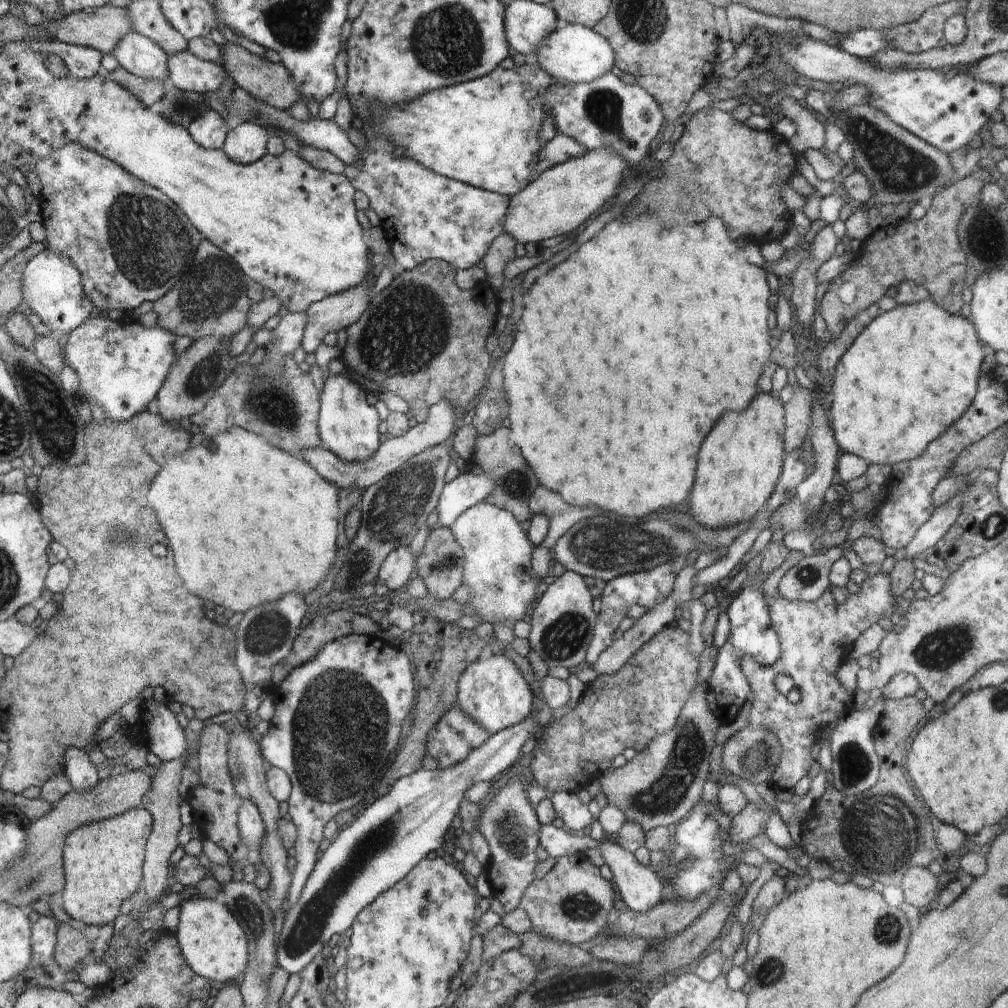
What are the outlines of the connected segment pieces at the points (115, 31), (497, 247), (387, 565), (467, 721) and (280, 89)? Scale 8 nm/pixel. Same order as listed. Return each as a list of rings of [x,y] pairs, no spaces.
[[[104,5],[103,7],[94,7],[87,12],[74,11],[64,13],[59,17],[52,19],[44,19],[39,28],[45,33],[47,40],[45,42],[66,43],[67,45],[82,45],[90,47],[105,54],[112,54],[119,44],[119,40],[124,35],[131,33],[133,26],[131,23],[130,13],[127,8],[113,7],[112,5]]]
[[[506,231],[494,240],[490,250],[483,259],[485,264],[484,270],[488,276],[487,282],[491,287],[500,290],[503,286],[503,272],[506,263],[516,257],[514,249],[516,248],[516,240]]]
[[[408,546],[395,548],[381,564],[376,582],[384,583],[390,591],[402,588],[414,577],[415,559]]]
[[[452,707],[427,732],[427,753],[438,762],[437,769],[451,769],[466,761],[491,736],[467,712]]]
[[[231,42],[223,49],[221,48],[221,52],[222,65],[228,70],[230,80],[253,97],[283,111],[288,111],[296,101],[303,100],[289,75],[288,69],[282,62],[270,62],[265,56],[256,56],[242,45],[235,45]]]

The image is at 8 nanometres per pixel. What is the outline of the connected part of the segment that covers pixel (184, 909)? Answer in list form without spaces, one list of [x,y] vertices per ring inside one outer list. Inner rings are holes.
[[[194,896],[180,904],[179,923],[175,932],[179,947],[195,973],[216,982],[238,982],[250,963],[247,935],[236,916],[216,899]]]

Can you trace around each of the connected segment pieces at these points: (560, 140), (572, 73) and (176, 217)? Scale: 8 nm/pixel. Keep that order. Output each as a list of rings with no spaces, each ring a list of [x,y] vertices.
[[[558,133],[539,152],[539,162],[535,164],[535,174],[538,176],[542,171],[548,170],[548,168],[569,158],[582,156],[585,152],[586,148],[579,142]]]
[[[562,23],[560,28],[555,28],[539,47],[536,47],[532,59],[553,79],[589,83],[611,70],[615,65],[615,51],[612,44],[594,28],[576,23]]]
[[[69,145],[63,149],[58,149],[49,157],[41,158],[40,163],[36,163],[32,167],[43,184],[39,201],[43,206],[41,214],[43,216],[42,224],[46,230],[46,239],[41,238],[45,244],[49,244],[50,248],[59,253],[61,257],[69,259],[79,272],[80,284],[83,287],[85,296],[92,301],[92,306],[96,307],[99,314],[105,314],[107,311],[118,308],[118,310],[126,311],[132,308],[138,308],[145,300],[153,303],[155,300],[162,298],[173,286],[184,276],[184,272],[192,266],[195,250],[198,248],[199,242],[204,238],[203,233],[199,231],[184,214],[182,209],[167,194],[162,194],[160,190],[148,186],[146,182],[142,182],[139,177],[130,174],[127,169],[122,168],[115,161],[102,156],[100,153],[92,152],[90,149],[81,147],[80,145]]]

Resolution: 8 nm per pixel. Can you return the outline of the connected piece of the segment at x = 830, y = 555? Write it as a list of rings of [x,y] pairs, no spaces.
[[[846,540],[839,546],[833,546],[824,554],[814,553],[805,556],[792,566],[782,577],[778,587],[778,596],[791,601],[815,601],[830,590],[829,579],[833,564],[844,557],[844,550],[850,549],[853,541]]]

